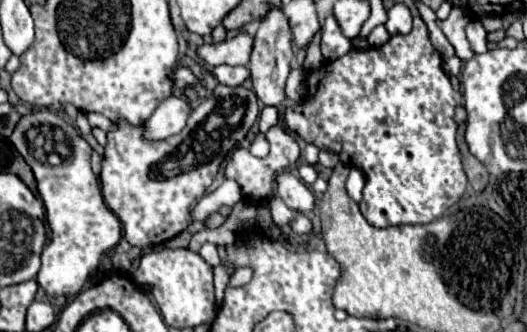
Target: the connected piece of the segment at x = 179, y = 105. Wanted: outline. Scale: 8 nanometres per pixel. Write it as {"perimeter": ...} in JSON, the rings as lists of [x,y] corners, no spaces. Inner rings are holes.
{"perimeter":[[[170,96],[168,100],[162,100],[156,112],[152,112],[152,116],[144,122],[144,138],[148,142],[156,142],[178,134],[186,126],[188,114],[190,104],[186,98]]]}

